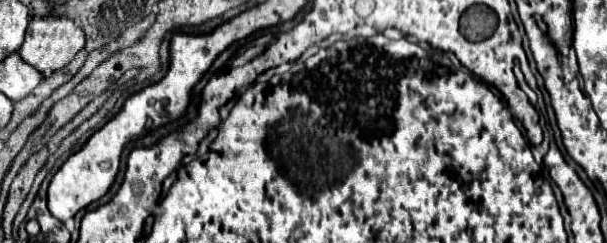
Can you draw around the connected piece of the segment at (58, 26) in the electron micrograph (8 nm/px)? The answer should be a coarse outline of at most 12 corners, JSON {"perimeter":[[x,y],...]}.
{"perimeter":[[34,16],[18,54],[40,72],[64,68],[84,46],[66,16]]}

